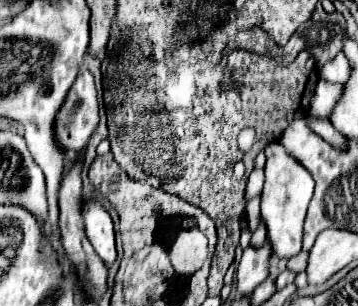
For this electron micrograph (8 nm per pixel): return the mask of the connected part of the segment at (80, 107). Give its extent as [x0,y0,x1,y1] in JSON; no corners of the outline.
[57,68,99,152]

